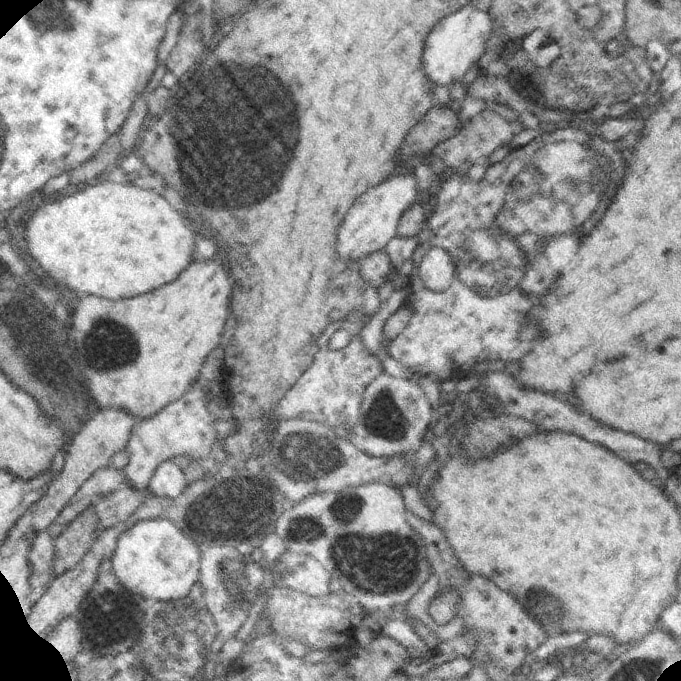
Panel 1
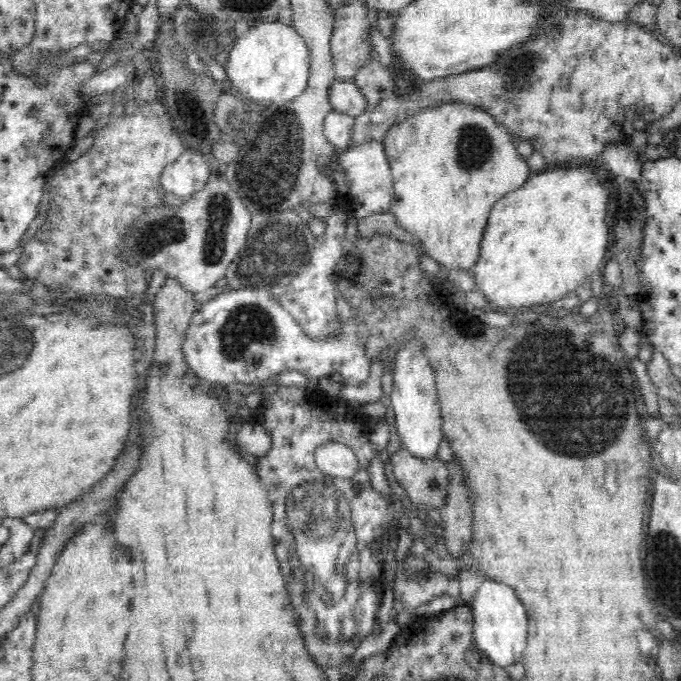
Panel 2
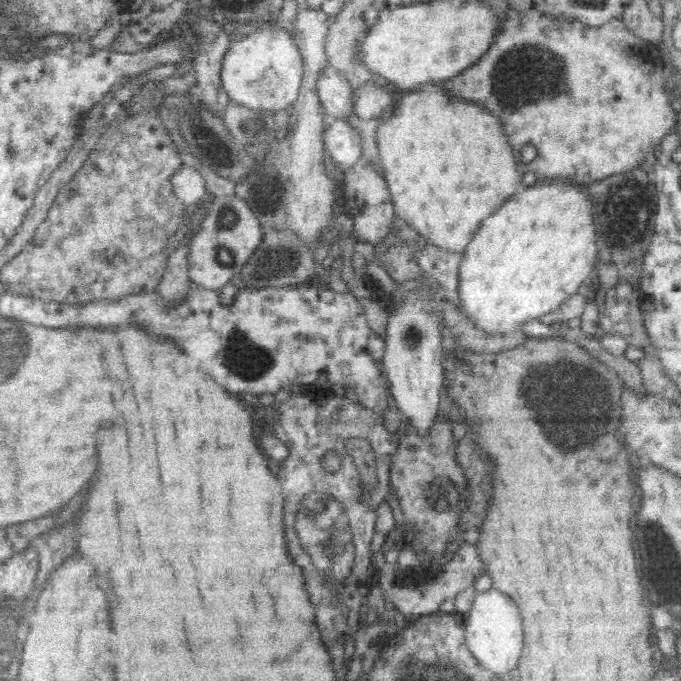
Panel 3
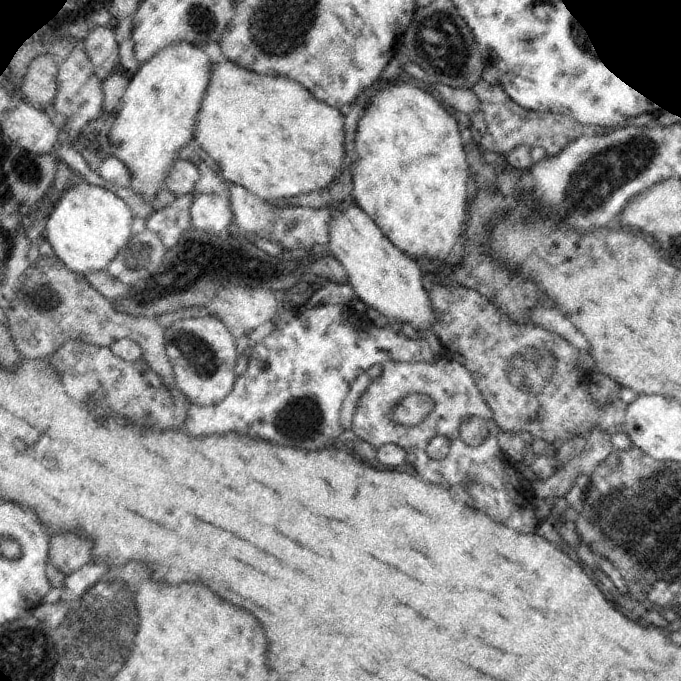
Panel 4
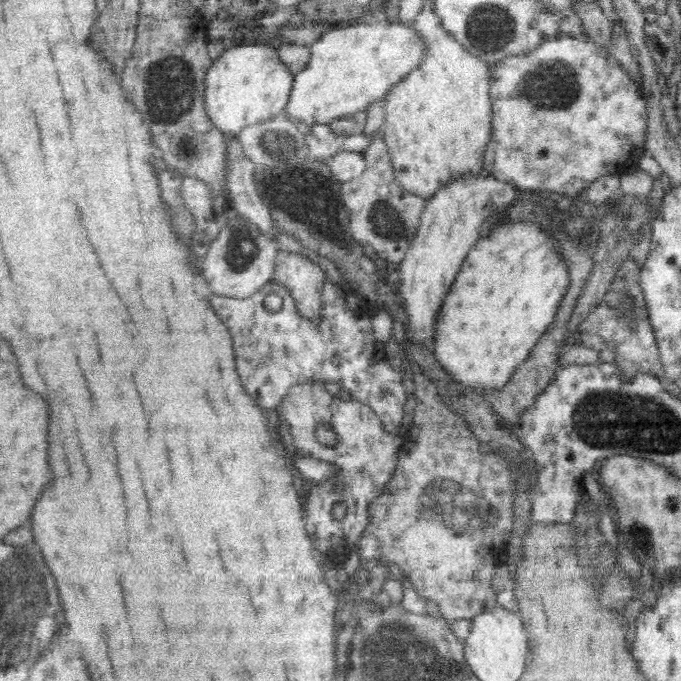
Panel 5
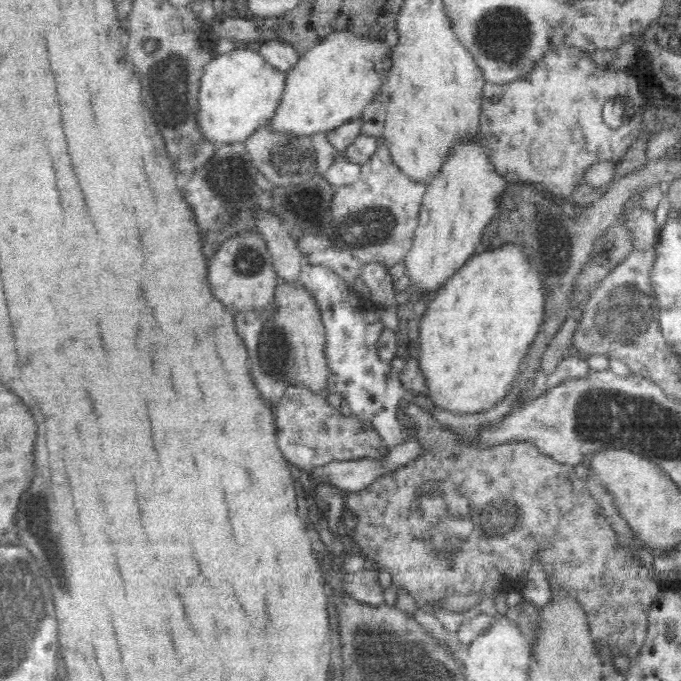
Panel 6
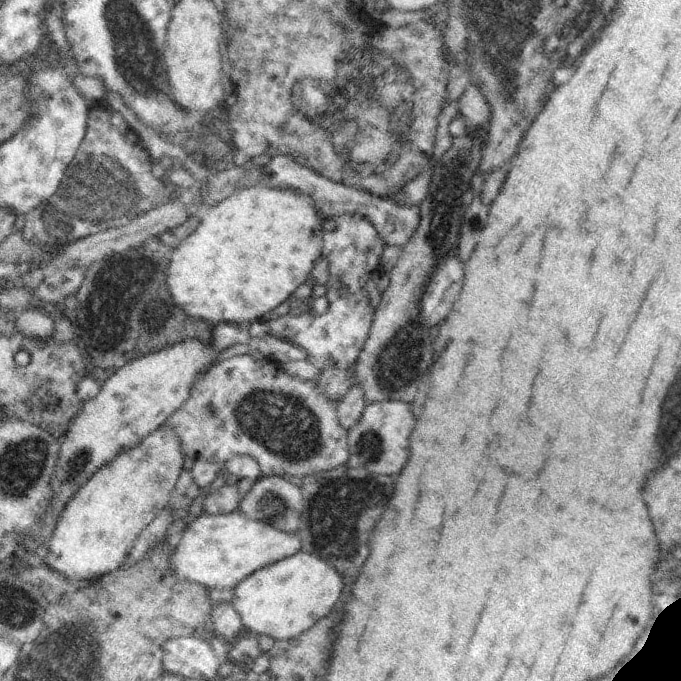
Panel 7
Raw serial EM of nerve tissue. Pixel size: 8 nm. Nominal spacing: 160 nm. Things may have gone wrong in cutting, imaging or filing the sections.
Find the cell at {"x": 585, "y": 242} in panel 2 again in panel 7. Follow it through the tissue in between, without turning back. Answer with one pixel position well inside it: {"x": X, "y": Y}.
{"x": 245, "y": 257}

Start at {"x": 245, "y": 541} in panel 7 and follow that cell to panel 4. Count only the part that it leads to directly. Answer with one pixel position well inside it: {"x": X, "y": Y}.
{"x": 157, "y": 114}

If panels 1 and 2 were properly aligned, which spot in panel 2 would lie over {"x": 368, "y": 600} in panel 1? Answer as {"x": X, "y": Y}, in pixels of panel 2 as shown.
{"x": 118, "y": 205}

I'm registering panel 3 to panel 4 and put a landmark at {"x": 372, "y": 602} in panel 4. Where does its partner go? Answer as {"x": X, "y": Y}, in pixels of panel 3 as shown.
{"x": 169, "y": 541}

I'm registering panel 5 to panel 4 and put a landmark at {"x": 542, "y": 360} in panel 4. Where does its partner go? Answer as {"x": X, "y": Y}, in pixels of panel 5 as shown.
{"x": 462, "y": 502}

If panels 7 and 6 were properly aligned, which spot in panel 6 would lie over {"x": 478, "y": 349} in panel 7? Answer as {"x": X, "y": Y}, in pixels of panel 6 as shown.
{"x": 226, "y": 417}

